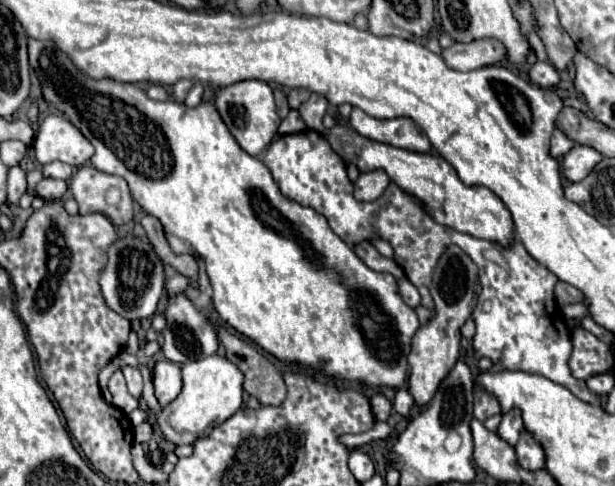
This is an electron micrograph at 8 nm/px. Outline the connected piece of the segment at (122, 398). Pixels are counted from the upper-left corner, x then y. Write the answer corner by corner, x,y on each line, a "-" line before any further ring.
117,369
111,379
109,379
109,391
113,395
113,405
119,407
123,413
131,413
133,409
139,407
139,401
129,393
127,385
125,385
125,377
121,373
121,369

